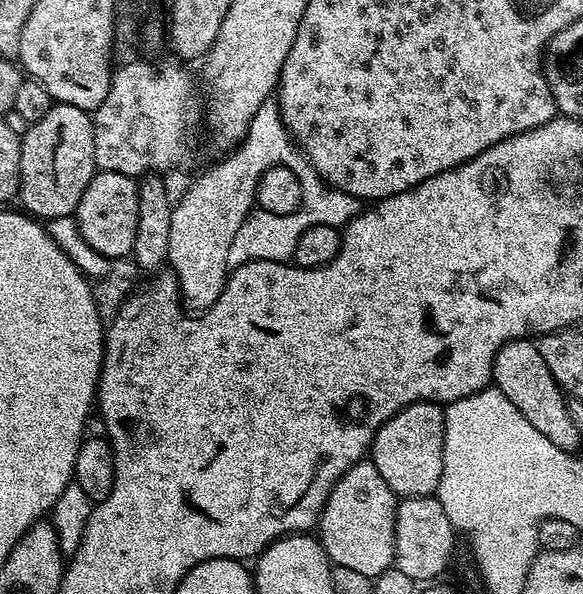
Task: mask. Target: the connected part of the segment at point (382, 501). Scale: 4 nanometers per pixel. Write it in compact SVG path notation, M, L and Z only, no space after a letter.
M371 459L358 461L346 474L336 480L336 485L330 490L328 501L318 521L318 539L328 559L335 566L347 566L357 574L375 577L393 567L396 562L396 506L398 498L386 486L382 474L378 474L378 466L372 464Z

